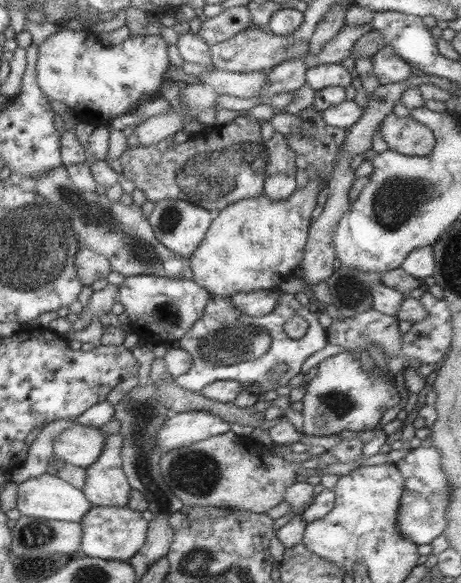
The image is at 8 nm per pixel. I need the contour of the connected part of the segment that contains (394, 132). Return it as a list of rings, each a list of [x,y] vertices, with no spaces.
[[[390,111],[379,122],[378,134],[386,142],[387,150],[410,156],[428,154],[435,143],[432,131],[412,114],[399,118]]]

